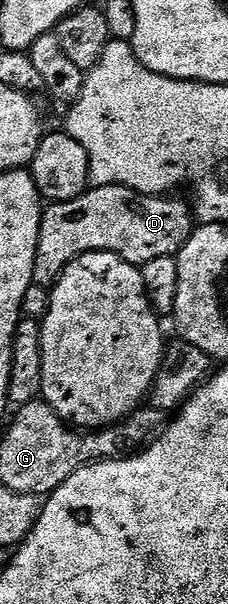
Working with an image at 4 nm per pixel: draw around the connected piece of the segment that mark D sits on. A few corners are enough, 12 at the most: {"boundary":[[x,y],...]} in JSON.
{"boundary":[[98,185],[41,214],[33,284],[84,253],[176,257],[195,213]]}

